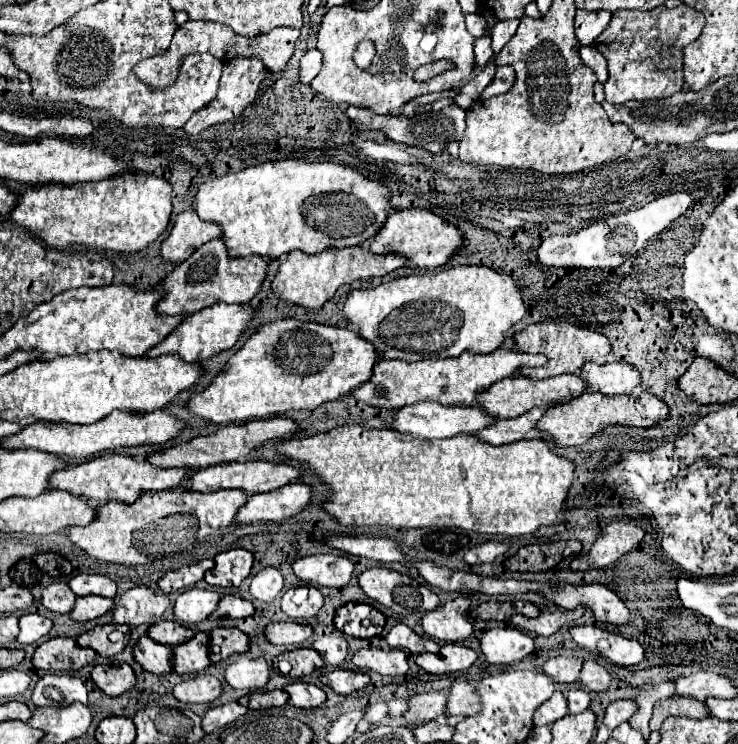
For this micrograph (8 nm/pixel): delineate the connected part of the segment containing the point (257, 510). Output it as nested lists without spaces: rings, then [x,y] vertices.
[[[287,484],[279,490],[253,494],[249,496],[247,504],[239,510],[237,522],[251,524],[251,522],[281,522],[287,518],[297,516],[311,504],[311,486],[309,484]]]

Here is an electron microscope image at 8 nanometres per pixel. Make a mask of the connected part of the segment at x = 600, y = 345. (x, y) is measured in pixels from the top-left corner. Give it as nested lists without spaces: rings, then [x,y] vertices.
[[[569,322],[531,324],[515,336],[515,342],[517,342],[517,350],[531,352],[531,354],[545,354],[549,358],[549,362],[541,368],[523,368],[521,370],[523,376],[529,376],[533,380],[543,380],[543,378],[551,378],[551,376],[559,376],[559,374],[573,374],[573,372],[579,372],[579,368],[587,362],[603,364],[605,356],[611,352],[611,342],[601,332],[593,332],[589,328],[575,326]]]

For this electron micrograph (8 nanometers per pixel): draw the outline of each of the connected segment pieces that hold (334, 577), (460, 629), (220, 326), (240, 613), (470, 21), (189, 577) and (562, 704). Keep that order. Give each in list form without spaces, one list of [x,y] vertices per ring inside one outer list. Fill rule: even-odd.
[[[311,554],[305,558],[299,558],[291,564],[293,574],[301,578],[307,584],[321,584],[331,588],[341,588],[349,584],[353,576],[353,564],[345,556],[333,556],[333,554]]]
[[[453,602],[439,604],[435,610],[427,612],[421,618],[421,626],[429,638],[441,642],[459,642],[473,634],[471,622],[463,616],[463,612],[457,610]]]
[[[217,302],[209,308],[203,308],[191,316],[187,316],[161,344],[151,348],[147,356],[155,358],[159,354],[179,354],[187,362],[203,362],[223,350],[233,348],[239,336],[247,330],[249,322],[255,318],[255,308],[249,304],[225,304]]]
[[[223,596],[219,600],[219,606],[217,610],[209,616],[211,620],[217,620],[217,618],[247,618],[255,612],[253,604],[249,600],[243,600],[239,596]]]
[[[465,14],[465,22],[467,22],[467,30],[471,36],[479,38],[485,34],[485,28],[487,28],[487,22],[481,14]]]
[[[201,560],[197,564],[191,564],[191,566],[181,566],[177,570],[169,570],[165,572],[157,584],[159,588],[165,592],[165,594],[171,594],[171,592],[179,592],[179,590],[187,590],[191,586],[195,586],[195,582],[203,580],[205,572],[209,572],[213,568],[213,560]]]
[[[555,692],[547,702],[543,702],[537,710],[535,710],[535,716],[533,716],[533,722],[535,726],[545,726],[545,724],[553,724],[555,720],[567,716],[567,698],[563,692]]]

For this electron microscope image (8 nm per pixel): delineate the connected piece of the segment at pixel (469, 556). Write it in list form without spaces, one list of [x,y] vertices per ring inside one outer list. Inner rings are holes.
[[[485,542],[479,544],[475,548],[471,548],[465,554],[465,562],[467,564],[485,564],[485,562],[493,562],[497,556],[505,554],[509,550],[509,546],[505,542]]]

